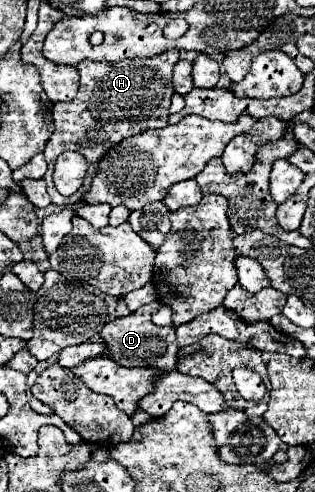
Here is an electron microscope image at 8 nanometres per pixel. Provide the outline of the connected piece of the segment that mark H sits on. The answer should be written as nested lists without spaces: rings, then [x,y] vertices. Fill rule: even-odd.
[[[167,50],[153,58],[127,58],[119,62],[93,62],[83,60],[79,62],[77,70],[81,74],[81,86],[73,102],[59,102],[53,108],[55,118],[55,134],[49,138],[45,146],[45,160],[47,160],[47,192],[57,206],[75,206],[83,198],[83,194],[91,188],[91,180],[95,176],[97,164],[103,158],[103,154],[119,144],[127,136],[141,134],[145,130],[157,130],[167,126],[169,118],[169,104],[173,96],[173,84],[171,84],[171,72],[173,66],[179,62],[179,50]],[[73,150],[87,158],[89,170],[85,178],[85,186],[79,188],[71,196],[61,196],[55,190],[53,184],[53,166],[59,154]]]

